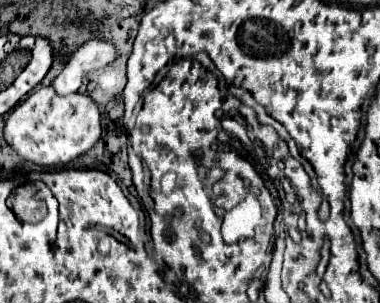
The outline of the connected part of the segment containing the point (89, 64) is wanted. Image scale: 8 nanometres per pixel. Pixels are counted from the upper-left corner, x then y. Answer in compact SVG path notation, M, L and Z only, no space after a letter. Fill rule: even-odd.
M88 39L80 47L74 49L74 53L66 61L62 73L54 79L52 87L56 89L58 95L76 93L78 87L82 85L82 79L86 73L112 65L116 61L116 57L118 57L118 51L112 41Z

